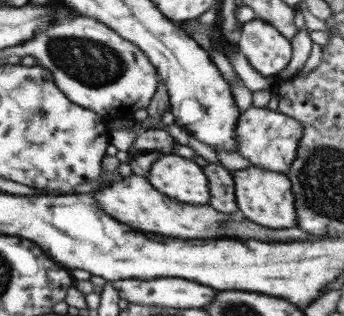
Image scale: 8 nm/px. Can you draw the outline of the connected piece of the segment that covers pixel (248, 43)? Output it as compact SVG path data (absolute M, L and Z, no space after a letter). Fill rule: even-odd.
M263 19L242 24L236 38L237 49L260 75L278 78L291 60L291 41Z

